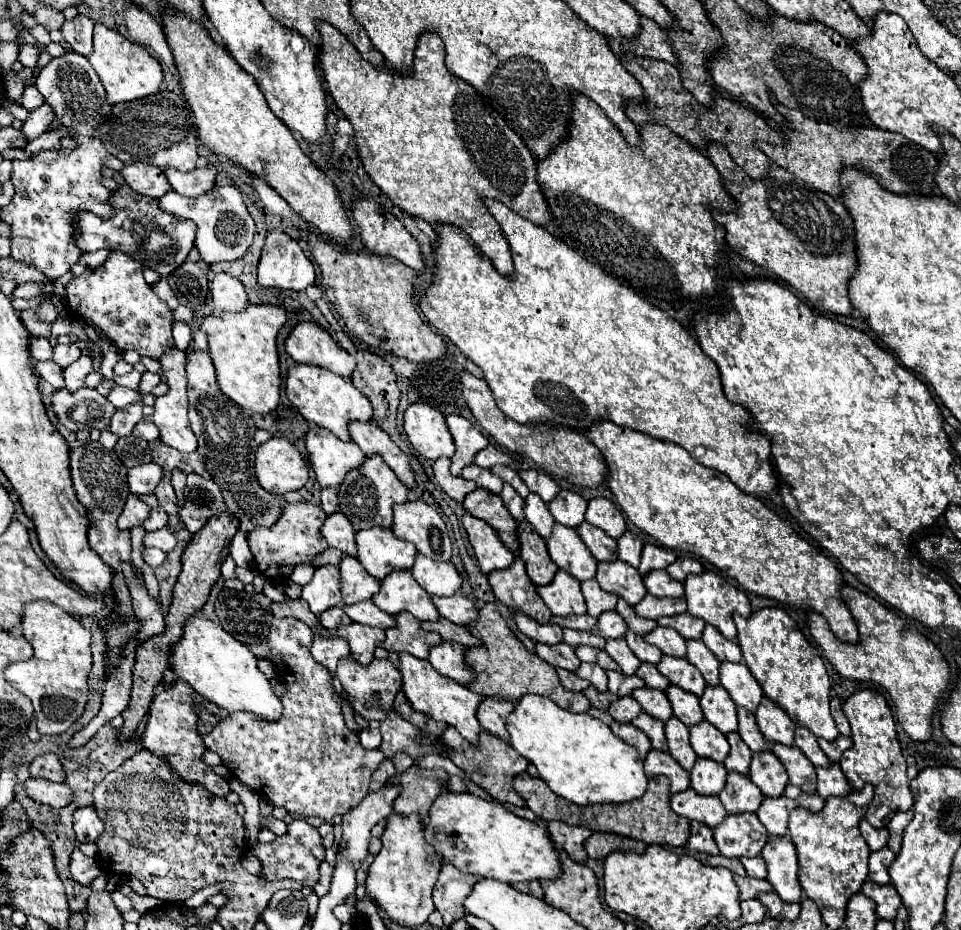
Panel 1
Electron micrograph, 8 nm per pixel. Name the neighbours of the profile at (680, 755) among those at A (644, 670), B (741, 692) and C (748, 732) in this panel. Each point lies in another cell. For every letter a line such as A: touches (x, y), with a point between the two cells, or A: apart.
A: apart
B: apart
C: apart

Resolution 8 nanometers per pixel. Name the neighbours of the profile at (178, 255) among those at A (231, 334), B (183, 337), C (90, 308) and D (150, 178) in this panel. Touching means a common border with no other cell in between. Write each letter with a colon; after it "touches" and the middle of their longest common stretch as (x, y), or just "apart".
A: apart
B: apart
C: touches (129, 256)
D: touches (140, 193)

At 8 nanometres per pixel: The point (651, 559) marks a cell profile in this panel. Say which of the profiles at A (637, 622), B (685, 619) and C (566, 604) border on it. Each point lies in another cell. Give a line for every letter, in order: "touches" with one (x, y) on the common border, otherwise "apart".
A: apart
B: apart
C: apart

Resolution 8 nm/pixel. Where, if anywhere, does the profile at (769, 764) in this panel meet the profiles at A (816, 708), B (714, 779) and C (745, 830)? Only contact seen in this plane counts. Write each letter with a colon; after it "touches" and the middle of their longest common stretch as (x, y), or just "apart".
A: apart
B: apart
C: apart

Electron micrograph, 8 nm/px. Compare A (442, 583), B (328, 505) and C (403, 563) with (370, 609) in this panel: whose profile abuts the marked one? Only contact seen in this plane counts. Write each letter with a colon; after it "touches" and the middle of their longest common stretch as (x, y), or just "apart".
A: apart
B: apart
C: apart

